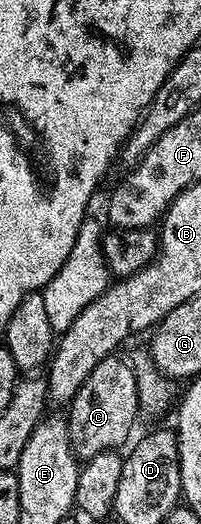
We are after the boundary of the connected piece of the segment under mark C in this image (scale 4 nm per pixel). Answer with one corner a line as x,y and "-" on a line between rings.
121,355
103,359
103,363
87,375
87,383
79,387
72,405
67,409
69,442
73,444
73,452
78,458
88,459
100,453
120,450
120,445
128,439
133,429
133,420
139,417
140,408
134,366
130,362
128,365

